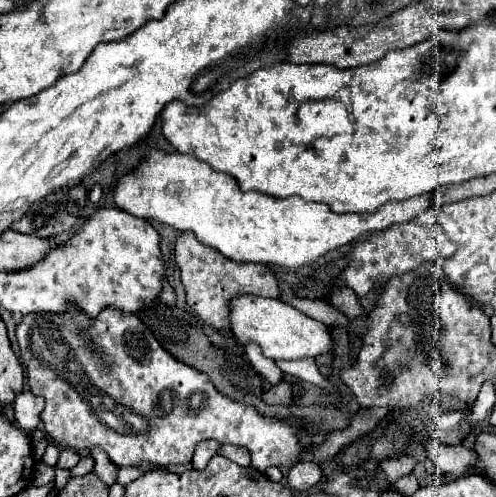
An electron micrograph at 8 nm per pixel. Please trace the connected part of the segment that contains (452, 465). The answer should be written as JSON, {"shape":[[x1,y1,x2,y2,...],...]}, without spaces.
{"shape":[[429,437,422,445,436,467,446,473,452,473,458,479,468,475,468,467,474,465,474,461,478,457,472,449,468,449,464,445,446,445,440,439]]}

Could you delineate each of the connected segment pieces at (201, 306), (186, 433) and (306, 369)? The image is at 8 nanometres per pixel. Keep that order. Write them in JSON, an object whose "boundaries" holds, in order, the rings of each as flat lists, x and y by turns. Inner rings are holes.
{"boundaries":[[[190,231,182,233,176,241,176,263,180,267,180,277,186,287,186,301,196,311,200,319,204,319,208,325,216,329,228,329,228,305,234,295,250,293,258,297,280,297,278,281,268,265,258,263,238,263,216,249,200,243]],[[70,307,62,315,32,313,22,317,22,323,16,327,16,337,20,345,20,359,28,373,28,387,34,395,42,395,46,399,42,409,44,431,58,447,82,451,98,445,108,453,116,467,136,467,140,461,160,465,188,463,192,461,198,441,216,439,218,443,246,447,252,455,252,467,258,471,276,465,286,473,294,463,298,463,302,447,296,437,296,427,290,427,280,419,262,417,254,407,236,403,218,393,208,375,176,361,160,347,152,333,144,333,144,323,134,315,124,315,114,307,100,311,100,317,96,319,86,317,76,307],[118,407,142,415,148,421,146,433,122,433,126,429,118,421]],[[296,359,296,361,278,361,278,367,296,377,296,379,302,379,302,381,310,381,314,385,322,385,322,387,332,387,336,389,334,385,330,385,318,371,318,365,316,365,316,359]]]}

